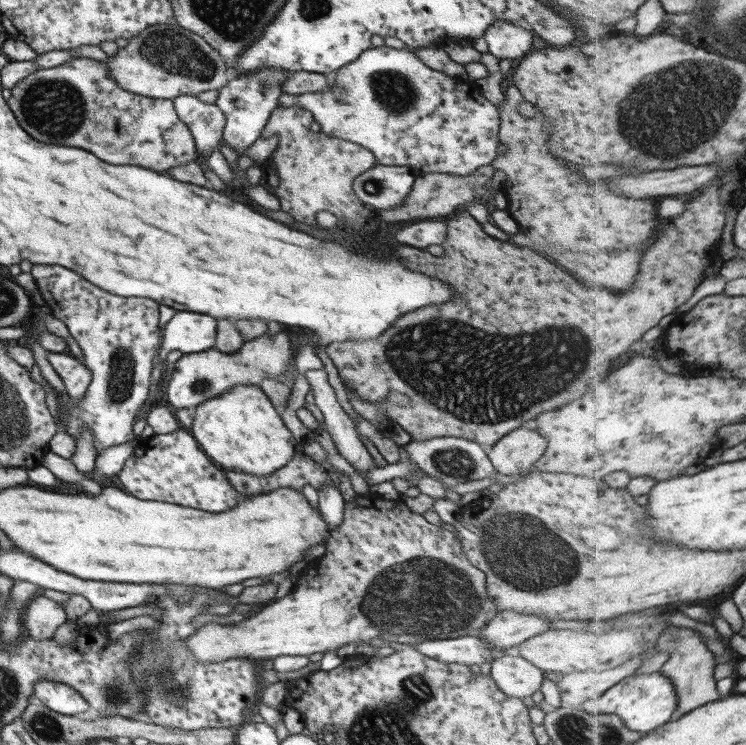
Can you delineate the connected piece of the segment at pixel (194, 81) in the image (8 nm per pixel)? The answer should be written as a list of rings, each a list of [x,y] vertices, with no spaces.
[[[176,22],[150,26],[142,30],[138,36],[129,39],[129,43],[123,49],[119,48],[116,55],[104,60],[108,65],[111,77],[118,83],[122,90],[140,94],[144,97],[173,101],[178,96],[197,96],[201,92],[217,93],[231,77],[231,71],[220,53],[202,38],[199,34],[181,28]]]

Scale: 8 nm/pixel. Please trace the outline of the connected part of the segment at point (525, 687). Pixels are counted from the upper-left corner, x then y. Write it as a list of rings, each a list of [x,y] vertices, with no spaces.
[[[504,652],[491,662],[489,676],[508,696],[523,699],[538,692],[544,672],[515,652]]]

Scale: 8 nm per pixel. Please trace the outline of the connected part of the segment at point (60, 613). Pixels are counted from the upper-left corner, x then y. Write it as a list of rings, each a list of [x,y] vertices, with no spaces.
[[[40,594],[29,602],[23,615],[28,636],[36,640],[53,638],[58,626],[67,621],[65,607]]]

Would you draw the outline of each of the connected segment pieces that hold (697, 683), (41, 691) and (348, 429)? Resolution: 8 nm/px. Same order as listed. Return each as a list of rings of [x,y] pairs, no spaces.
[[[679,628],[679,635],[666,648],[671,653],[671,659],[664,665],[663,673],[668,675],[676,685],[676,694],[680,698],[680,706],[676,714],[672,716],[672,721],[677,721],[692,710],[700,708],[709,702],[714,702],[722,698],[718,690],[718,680],[716,680],[716,654],[708,648],[703,636],[694,629]]]
[[[40,679],[33,686],[33,694],[43,702],[49,710],[64,716],[74,716],[86,712],[88,701],[83,694],[67,684]]]
[[[324,369],[306,371],[305,378],[314,393],[316,406],[324,416],[324,430],[334,439],[338,452],[346,458],[346,462],[360,473],[376,468],[373,457],[360,440],[354,421],[336,401],[334,389],[328,383],[328,375]]]

